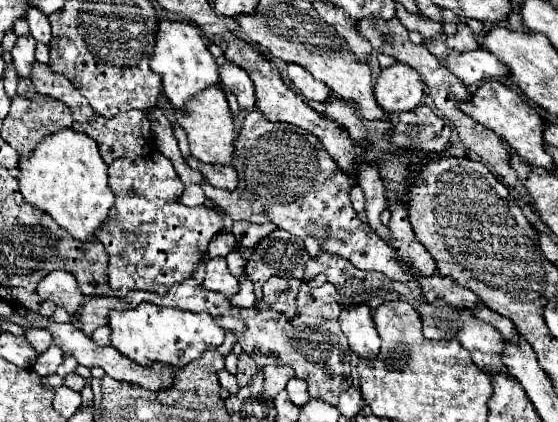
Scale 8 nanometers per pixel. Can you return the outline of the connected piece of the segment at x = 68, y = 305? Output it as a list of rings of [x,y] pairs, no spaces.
[[[52,271],[38,283],[38,293],[42,299],[52,299],[56,305],[64,307],[70,315],[76,315],[84,303],[84,295],[76,283],[76,277],[68,271]]]

